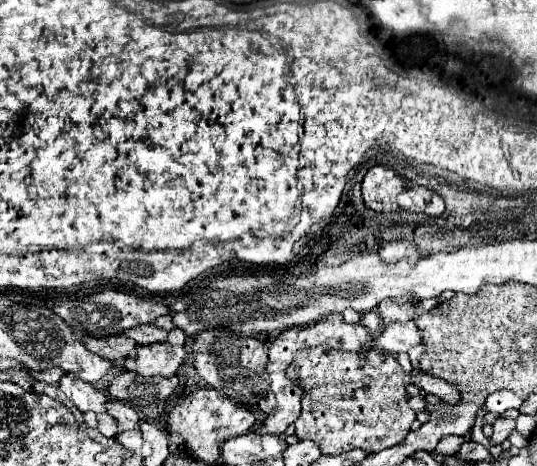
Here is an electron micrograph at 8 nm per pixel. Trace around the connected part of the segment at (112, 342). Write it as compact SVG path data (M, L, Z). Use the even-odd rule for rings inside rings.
M111 335L107 339L83 337L83 341L85 345L89 345L91 351L111 359L115 365L123 365L125 357L133 357L133 351L135 351L135 343L123 335Z

